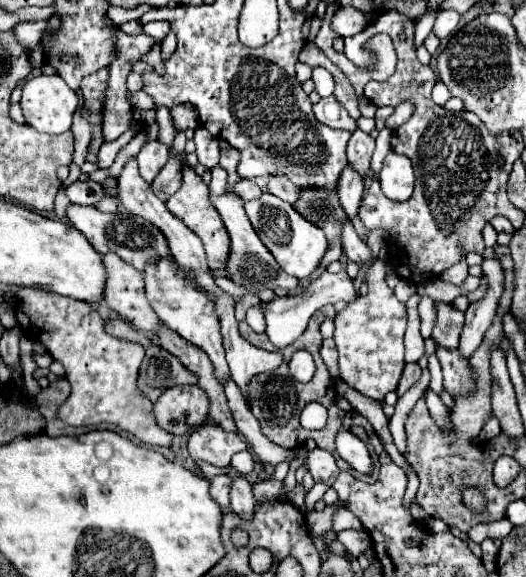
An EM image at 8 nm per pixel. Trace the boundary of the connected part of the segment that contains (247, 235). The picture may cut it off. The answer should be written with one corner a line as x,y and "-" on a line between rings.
214,167
212,169
212,181
210,181
210,203
216,207
216,211
220,213
224,227
230,235
230,255
228,255
228,263
226,263
226,273
228,279
234,281
238,287
242,287
246,293
260,293
260,291
274,291
278,287
294,291
298,287
298,279
296,277
288,277
276,263
276,259
270,255
270,251
262,245
262,241
258,239
256,231
250,225
250,219
244,211
244,201
238,199
238,195
234,195
232,191
228,191
228,183
226,183
226,171
222,167

